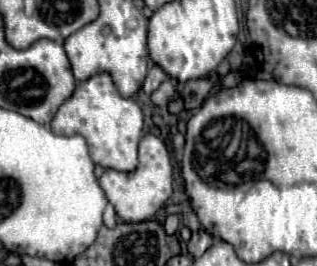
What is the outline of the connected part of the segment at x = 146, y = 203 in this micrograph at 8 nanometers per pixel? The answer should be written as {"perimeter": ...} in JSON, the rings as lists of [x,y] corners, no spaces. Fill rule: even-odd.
{"perimeter":[[[145,133],[139,143],[139,167],[129,173],[107,169],[103,177],[99,179],[99,183],[109,203],[113,203],[117,215],[123,221],[137,223],[137,221],[151,219],[173,193],[173,167],[171,167],[171,157],[163,139],[159,139],[157,135]]]}

